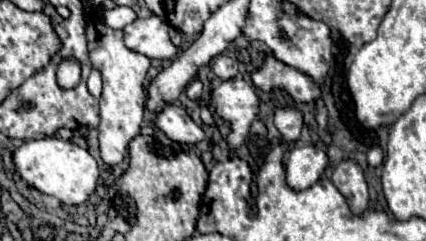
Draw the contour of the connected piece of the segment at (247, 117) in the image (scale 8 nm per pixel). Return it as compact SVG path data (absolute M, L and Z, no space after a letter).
M229 79L211 93L211 101L217 107L217 113L231 123L229 147L239 147L259 115L259 99L253 93L253 87L243 79Z

